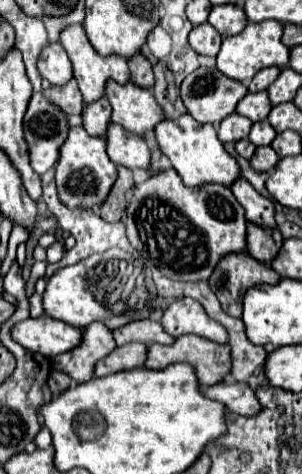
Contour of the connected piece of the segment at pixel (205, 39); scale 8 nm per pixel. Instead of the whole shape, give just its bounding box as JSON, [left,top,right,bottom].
[188,23,222,57]

